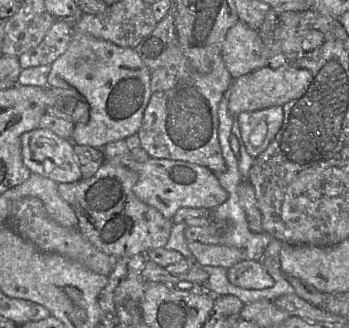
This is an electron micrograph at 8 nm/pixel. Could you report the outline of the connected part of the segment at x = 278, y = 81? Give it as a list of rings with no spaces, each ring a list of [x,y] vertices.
[[[264,67],[234,79],[229,87],[229,111],[236,117],[242,112],[283,106],[296,98],[310,84],[312,74],[306,69],[272,69]]]

